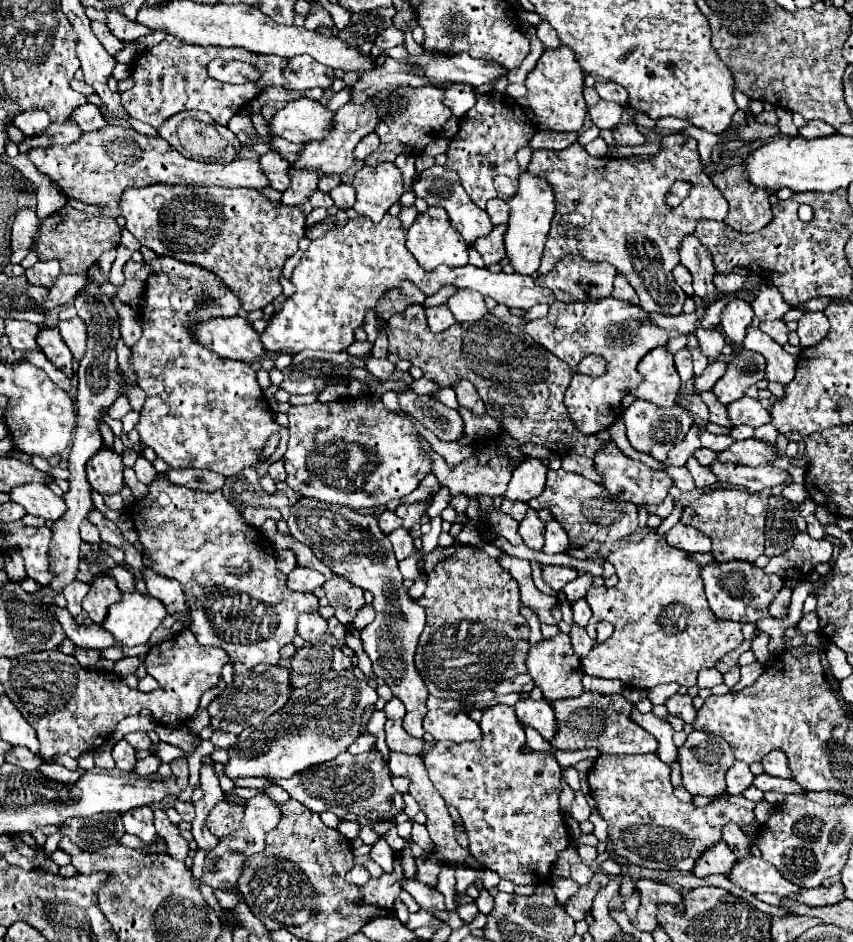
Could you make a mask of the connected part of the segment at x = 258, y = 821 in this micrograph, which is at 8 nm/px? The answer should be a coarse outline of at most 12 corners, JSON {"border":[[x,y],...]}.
{"border":[[258,793],[242,825],[208,853],[202,881],[234,889],[250,855],[278,823],[276,803]]}

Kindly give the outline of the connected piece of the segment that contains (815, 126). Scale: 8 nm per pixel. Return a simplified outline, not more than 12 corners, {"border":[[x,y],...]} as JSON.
{"border":[[820,119],[806,121],[798,133],[806,139],[834,135]]}

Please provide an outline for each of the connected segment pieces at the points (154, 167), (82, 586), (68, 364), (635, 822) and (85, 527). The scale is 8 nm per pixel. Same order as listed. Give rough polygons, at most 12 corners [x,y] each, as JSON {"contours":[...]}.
{"contours":[[[84,133],[28,153],[60,191],[120,217],[128,187],[270,187],[254,159],[190,161],[162,137]],[[78,579],[64,587],[68,611],[82,611],[82,599],[90,585]],[[42,329],[38,345],[72,379],[72,353],[56,329]],[[656,753],[600,755],[598,813],[628,863],[692,871],[744,795],[704,809],[674,797]],[[88,519],[80,525],[86,543],[100,543],[100,533]]]}

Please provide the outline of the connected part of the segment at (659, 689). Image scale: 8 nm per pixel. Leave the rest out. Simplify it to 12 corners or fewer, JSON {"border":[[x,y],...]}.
{"border":[[664,683],[646,693],[654,705],[664,705],[678,691],[676,683]]}

